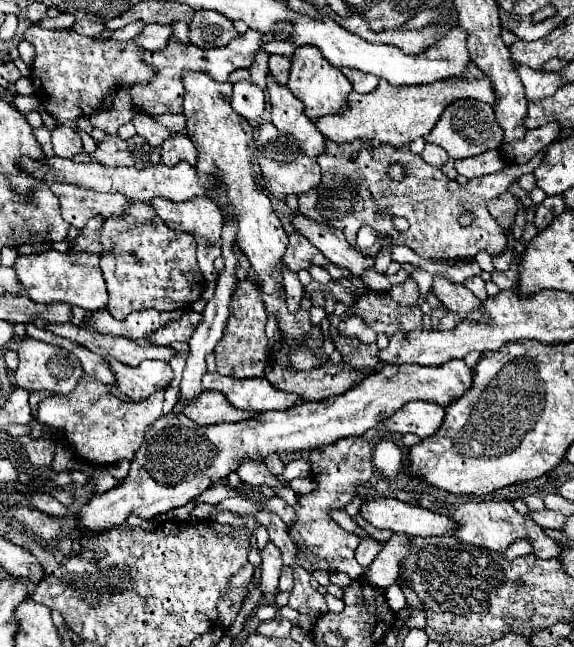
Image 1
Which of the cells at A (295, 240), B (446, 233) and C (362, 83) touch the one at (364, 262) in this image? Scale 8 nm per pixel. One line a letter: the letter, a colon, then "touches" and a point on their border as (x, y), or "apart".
A: touches (314, 246)
B: touches (328, 225)
C: apart

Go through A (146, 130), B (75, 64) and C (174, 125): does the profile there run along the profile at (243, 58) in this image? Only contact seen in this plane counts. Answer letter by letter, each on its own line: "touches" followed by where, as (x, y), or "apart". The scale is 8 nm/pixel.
A: touches (145, 113)
B: touches (155, 68)
C: touches (166, 113)

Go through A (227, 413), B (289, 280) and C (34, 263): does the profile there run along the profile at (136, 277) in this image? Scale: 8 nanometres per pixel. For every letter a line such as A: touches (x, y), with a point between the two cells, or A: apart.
A: apart
B: apart
C: touches (104, 281)

